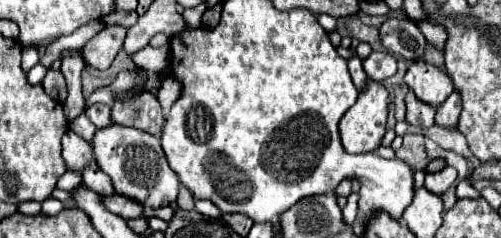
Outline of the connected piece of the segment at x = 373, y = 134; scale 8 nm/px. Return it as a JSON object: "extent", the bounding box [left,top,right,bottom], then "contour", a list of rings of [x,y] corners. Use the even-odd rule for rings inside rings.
{"extent":[339,79,389,153],"contour":[[[367,79],[367,87],[361,89],[357,103],[341,117],[339,131],[341,131],[341,141],[347,153],[367,153],[373,151],[375,147],[381,145],[381,139],[385,135],[385,123],[389,115],[389,91],[381,81]]]}

